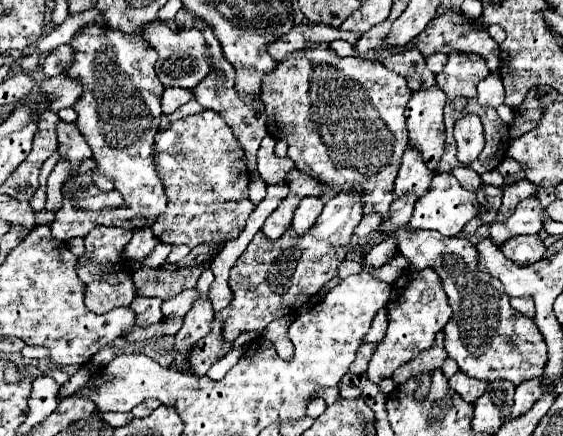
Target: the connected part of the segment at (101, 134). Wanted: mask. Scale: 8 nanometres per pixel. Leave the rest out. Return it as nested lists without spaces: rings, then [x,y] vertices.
[[[108,27],[80,29],[70,45],[74,45],[74,63],[68,67],[66,75],[84,83],[84,93],[74,105],[78,113],[76,125],[92,149],[92,159],[98,165],[98,173],[114,181],[114,189],[122,193],[124,203],[116,209],[108,209],[106,213],[100,211],[98,215],[94,211],[76,207],[74,193],[80,187],[94,185],[94,175],[74,175],[70,177],[70,183],[64,185],[66,197],[62,209],[56,213],[56,219],[50,225],[52,235],[60,241],[68,241],[72,237],[86,237],[94,225],[128,229],[128,221],[136,215],[146,217],[148,225],[152,225],[166,211],[168,203],[152,155],[154,135],[162,115],[160,99],[164,91],[164,85],[156,77],[154,69],[158,53],[142,39],[126,39],[126,35],[120,35],[120,31]]]

